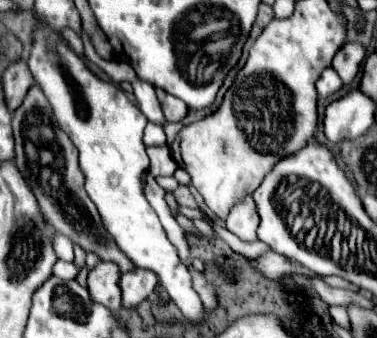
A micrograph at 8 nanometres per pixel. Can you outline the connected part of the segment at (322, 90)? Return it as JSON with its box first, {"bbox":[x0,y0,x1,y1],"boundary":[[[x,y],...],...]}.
{"bbox":[316,67,342,97],"boundary":[[[332,67],[324,69],[322,75],[320,75],[318,81],[316,81],[316,89],[318,89],[318,95],[320,95],[320,97],[332,95],[332,93],[336,93],[340,87],[342,87],[342,81],[340,81],[340,77],[336,75],[336,71],[334,71]]]}

